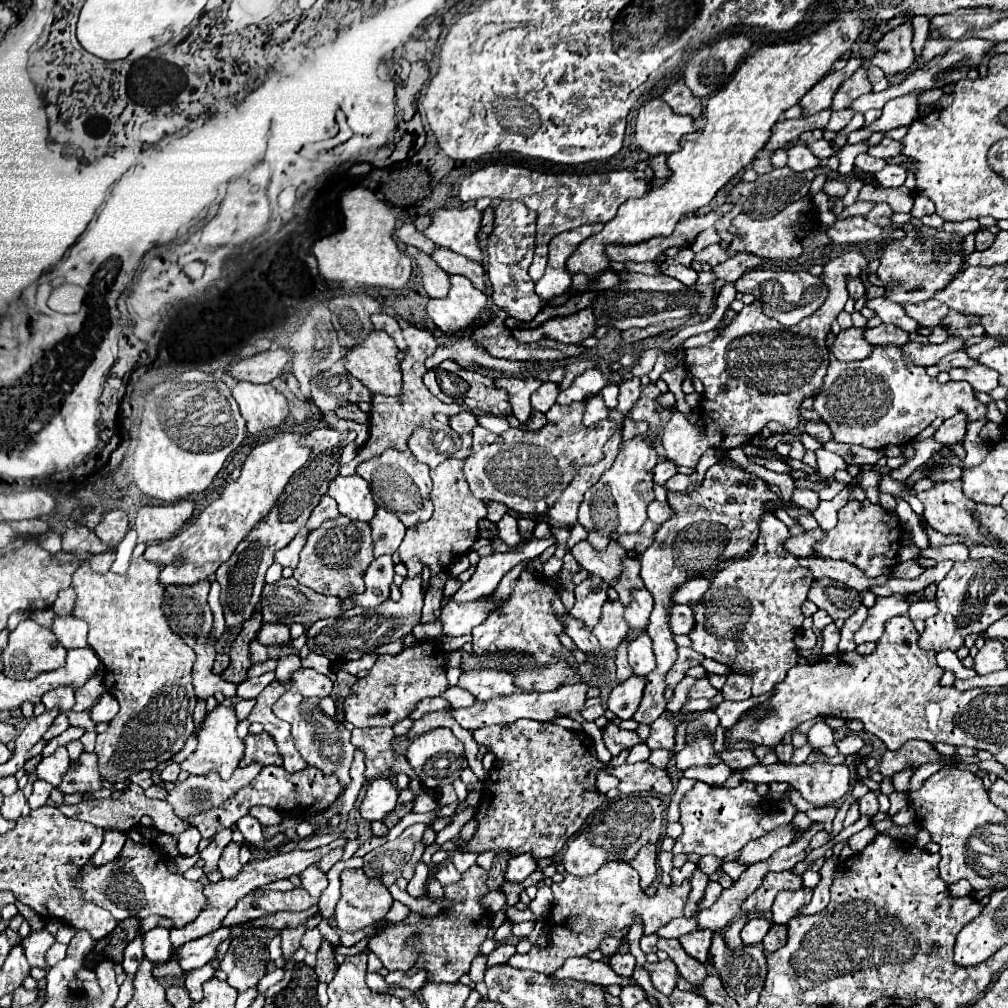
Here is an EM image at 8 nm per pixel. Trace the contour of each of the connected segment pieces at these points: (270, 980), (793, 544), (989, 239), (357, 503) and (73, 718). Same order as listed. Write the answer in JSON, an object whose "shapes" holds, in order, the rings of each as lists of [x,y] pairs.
{"shapes":[[[[275,969],[275,971],[267,973],[267,975],[259,981],[259,985],[257,985],[257,995],[263,995],[271,985],[279,983],[281,979],[283,979],[283,971],[281,971],[281,969]]],[[[813,529],[813,531],[807,531],[807,533],[803,533],[803,535],[789,537],[787,543],[785,543],[785,549],[791,551],[793,555],[797,555],[797,557],[811,557],[811,555],[815,555],[813,545],[815,545],[817,541],[821,541],[823,535],[825,535],[823,529]]],[[[979,231],[977,237],[975,237],[975,249],[985,251],[993,245],[993,241],[995,241],[995,235],[991,231]]],[[[337,475],[327,491],[339,505],[339,513],[355,521],[369,523],[375,517],[377,505],[371,495],[369,483],[359,475]]],[[[67,711],[65,715],[69,717],[69,725],[71,725],[71,727],[81,727],[81,729],[85,729],[85,731],[93,731],[93,729],[95,729],[95,721],[91,719],[89,711],[81,711],[81,713],[77,713],[77,711]]]]}

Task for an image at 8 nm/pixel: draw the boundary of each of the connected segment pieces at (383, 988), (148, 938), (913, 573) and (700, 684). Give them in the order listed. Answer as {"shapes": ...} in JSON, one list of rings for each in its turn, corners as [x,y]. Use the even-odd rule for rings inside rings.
{"shapes":[[[[368,971],[366,973],[366,983],[372,991],[385,994],[387,994],[388,991],[392,988],[392,986],[388,986],[388,984],[386,983],[385,977],[381,976],[377,972]]],[[[155,927],[147,933],[143,933],[143,951],[145,957],[153,963],[167,961],[171,957],[171,941],[169,941],[169,929],[167,927]]],[[[905,561],[895,565],[893,569],[893,577],[903,577],[903,579],[915,579],[923,573],[925,569],[921,565],[917,565],[917,561]]],[[[699,679],[699,681],[693,685],[689,697],[691,697],[691,699],[695,699],[695,697],[715,697],[715,693],[717,693],[717,689],[709,683],[709,679]]]]}

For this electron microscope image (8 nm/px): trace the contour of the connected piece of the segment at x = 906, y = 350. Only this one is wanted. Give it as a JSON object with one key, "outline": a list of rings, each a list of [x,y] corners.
{"outline":[[[949,337],[941,345],[921,345],[921,343],[911,343],[909,341],[901,347],[901,351],[903,351],[905,359],[913,361],[913,365],[929,367],[929,365],[935,365],[941,357],[945,357],[953,349],[963,349],[963,343],[965,343],[963,339],[955,339],[955,337]]]}

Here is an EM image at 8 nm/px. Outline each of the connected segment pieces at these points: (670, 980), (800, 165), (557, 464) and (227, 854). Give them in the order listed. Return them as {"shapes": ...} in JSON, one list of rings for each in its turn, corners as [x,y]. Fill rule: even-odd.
{"shapes":[[[[667,959],[667,961],[659,961],[655,965],[645,965],[647,971],[651,973],[651,981],[653,981],[653,987],[659,989],[663,995],[669,995],[675,987],[677,987],[677,981],[679,981],[679,971],[677,971],[677,965]]],[[[797,143],[797,145],[789,147],[787,155],[789,155],[787,167],[791,167],[793,171],[807,171],[807,169],[813,169],[813,167],[819,165],[819,159],[803,143]]],[[[639,377],[623,381],[619,389],[619,405],[609,411],[609,417],[603,423],[595,423],[591,427],[583,427],[581,421],[585,411],[583,401],[573,401],[571,405],[555,403],[547,411],[547,425],[539,431],[511,427],[509,431],[495,435],[477,425],[473,429],[473,455],[465,463],[465,477],[471,493],[483,501],[503,501],[521,515],[545,513],[573,481],[581,465],[595,465],[603,459],[603,445],[617,429],[623,427],[625,417],[637,405],[641,395]]],[[[229,843],[223,849],[223,855],[219,859],[219,871],[223,875],[223,879],[235,879],[237,873],[241,873],[243,863],[239,861],[239,843]]]]}

